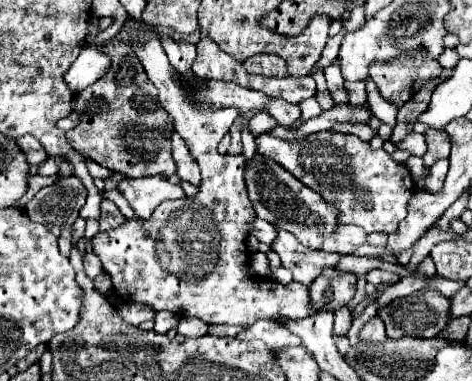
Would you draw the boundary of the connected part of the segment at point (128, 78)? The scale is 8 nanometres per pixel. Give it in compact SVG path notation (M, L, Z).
M111 39L99 49L111 57L113 65L105 77L73 97L73 109L81 121L65 133L67 143L87 159L119 171L125 177L159 175L165 179L173 175L177 171L171 155L171 135L175 127L167 125L169 115L159 107L157 87L147 79L143 65L127 43Z

